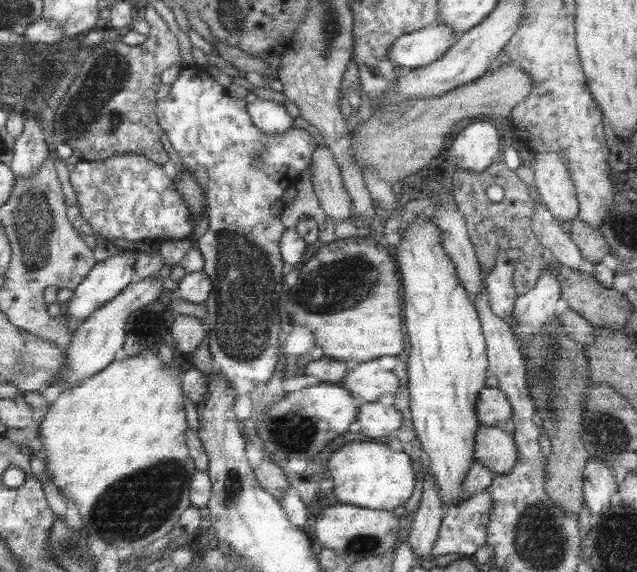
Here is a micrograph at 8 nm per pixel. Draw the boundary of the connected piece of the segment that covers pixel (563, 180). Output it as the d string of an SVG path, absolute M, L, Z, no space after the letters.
M552 151L539 153L532 170L543 206L561 224L573 222L579 213L579 203L565 160Z

